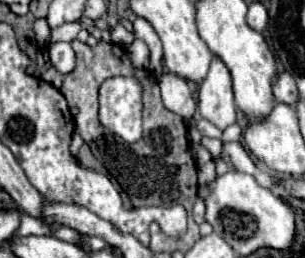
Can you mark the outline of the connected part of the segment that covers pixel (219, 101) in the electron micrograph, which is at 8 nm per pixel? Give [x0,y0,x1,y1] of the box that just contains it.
[199,55,237,129]

